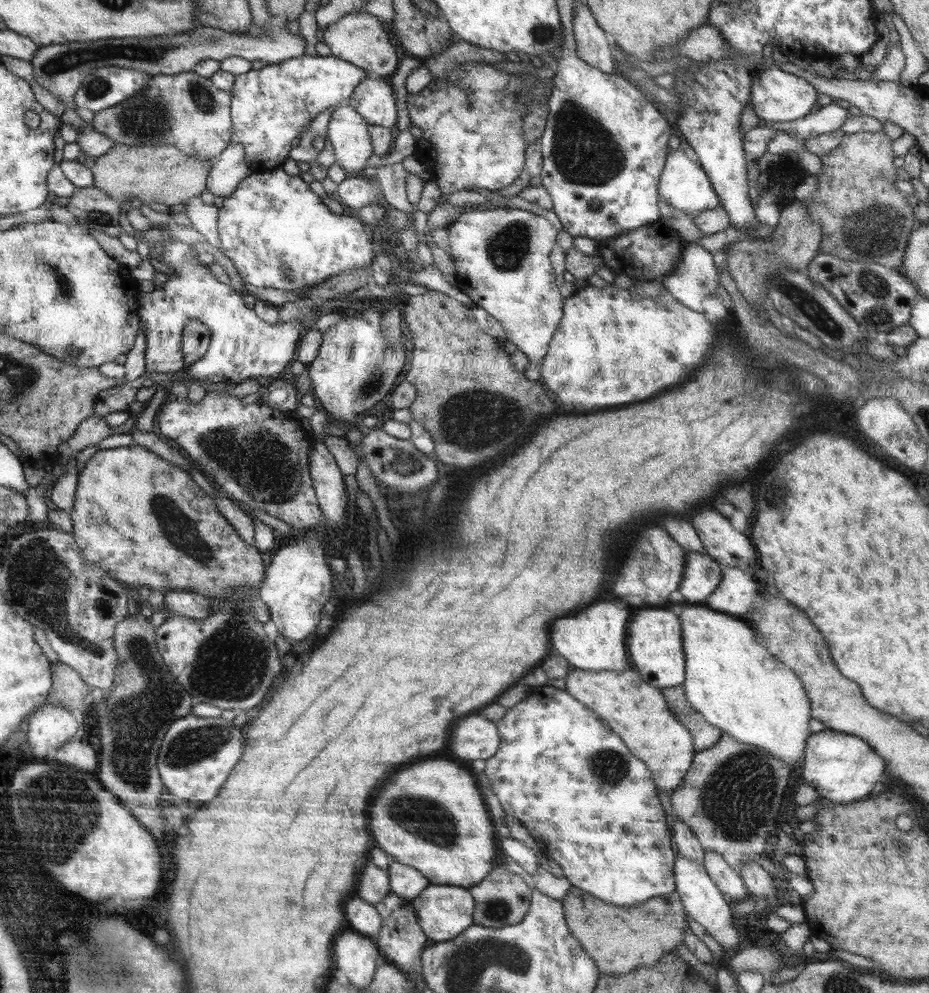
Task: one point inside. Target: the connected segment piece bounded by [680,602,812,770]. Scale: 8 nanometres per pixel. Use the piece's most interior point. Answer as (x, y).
(730, 678)

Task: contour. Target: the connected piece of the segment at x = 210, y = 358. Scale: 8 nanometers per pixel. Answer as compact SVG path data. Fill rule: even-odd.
M174 238L160 241L164 250L162 263L174 268L176 274L152 292L140 292L138 313L143 317L146 333L146 372L178 372L184 369L182 349L183 328L188 319L200 320L211 330L206 354L194 362L187 373L213 385L243 383L260 376L274 376L282 372L296 354L298 340L302 340L304 319L286 323L268 324L258 318L255 310L232 292L228 284L219 282L199 262L198 251L192 244Z

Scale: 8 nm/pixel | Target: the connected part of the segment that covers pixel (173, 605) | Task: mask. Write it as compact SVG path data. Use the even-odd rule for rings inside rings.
M170 590L164 594L164 602L170 615L190 617L202 621L210 615L210 599L188 590Z

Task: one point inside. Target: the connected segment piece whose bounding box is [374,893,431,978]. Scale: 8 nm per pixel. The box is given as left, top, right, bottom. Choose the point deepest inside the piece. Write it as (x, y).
(401, 939)

